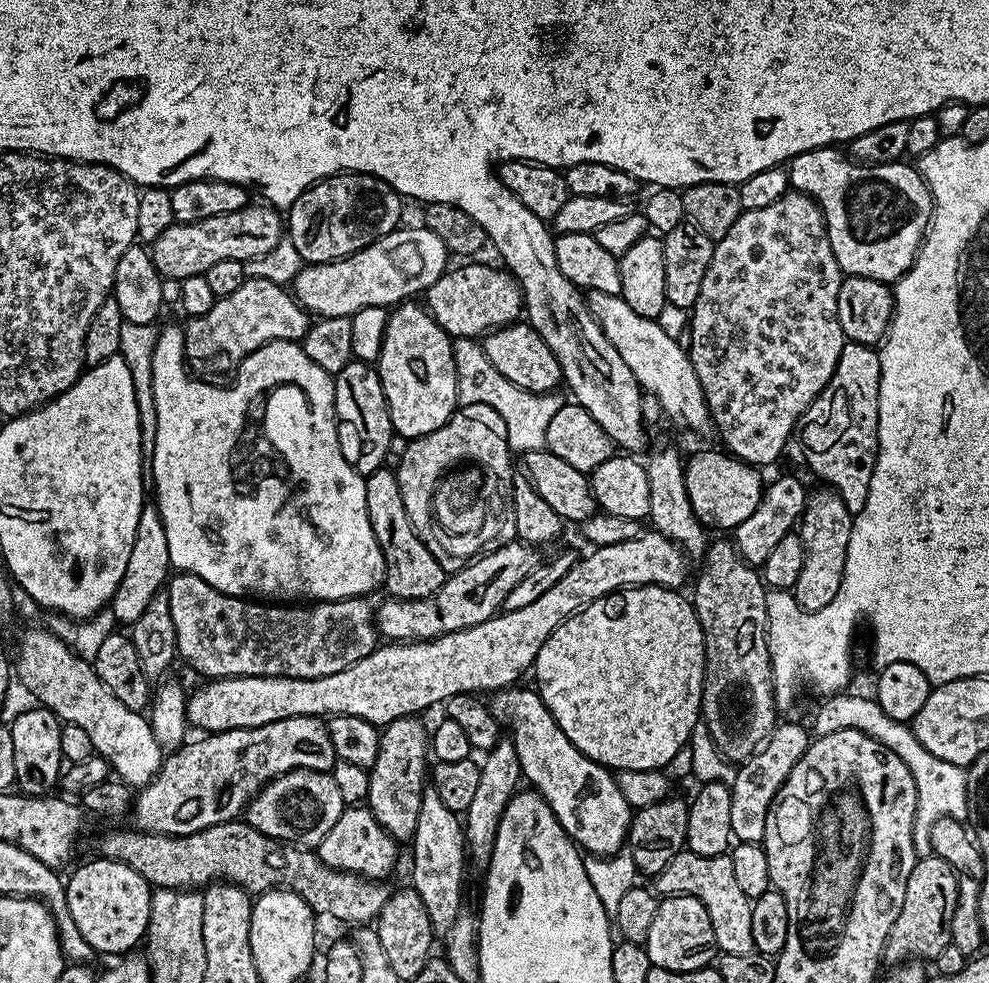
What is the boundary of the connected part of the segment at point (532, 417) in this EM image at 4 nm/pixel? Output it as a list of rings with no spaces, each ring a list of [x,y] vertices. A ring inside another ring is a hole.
[[[457,336],[452,342],[454,354],[454,370],[456,371],[456,398],[461,405],[481,404],[484,408],[493,408],[504,423],[503,431],[508,438],[508,447],[513,453],[542,452],[547,449],[546,426],[550,426],[550,418],[558,414],[565,397],[551,392],[527,392],[514,382],[502,378],[498,370],[486,358],[483,347],[475,339]]]

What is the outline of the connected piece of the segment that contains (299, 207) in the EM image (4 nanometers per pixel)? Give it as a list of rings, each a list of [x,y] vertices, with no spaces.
[[[338,172],[317,180],[292,204],[286,212],[286,236],[294,244],[304,264],[325,264],[346,258],[366,246],[370,246],[378,238],[396,231],[401,227],[399,192],[376,176],[368,176],[364,172]]]

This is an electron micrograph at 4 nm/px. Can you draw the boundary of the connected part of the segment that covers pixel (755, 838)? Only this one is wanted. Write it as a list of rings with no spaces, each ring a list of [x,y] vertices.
[[[777,723],[768,739],[757,748],[755,754],[735,769],[736,781],[731,784],[730,826],[732,835],[742,844],[759,844],[766,830],[766,814],[790,770],[806,754],[810,743],[809,729],[800,724]]]

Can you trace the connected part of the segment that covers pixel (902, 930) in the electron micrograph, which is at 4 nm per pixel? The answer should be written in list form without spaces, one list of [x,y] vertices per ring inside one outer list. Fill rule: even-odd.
[[[935,856],[917,859],[906,882],[902,913],[891,927],[884,947],[883,963],[889,967],[915,960],[935,960],[952,942],[953,916],[957,910],[957,876],[946,860]]]

